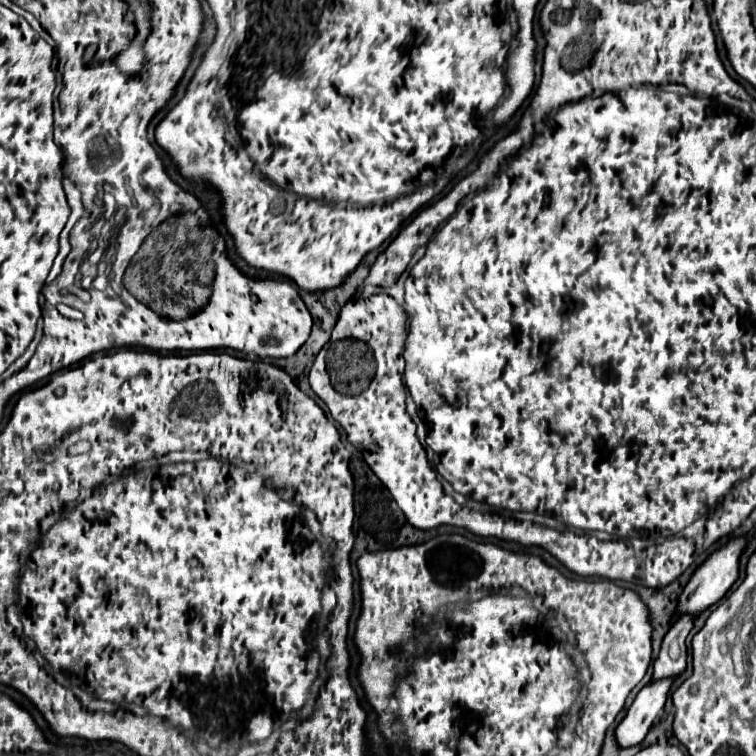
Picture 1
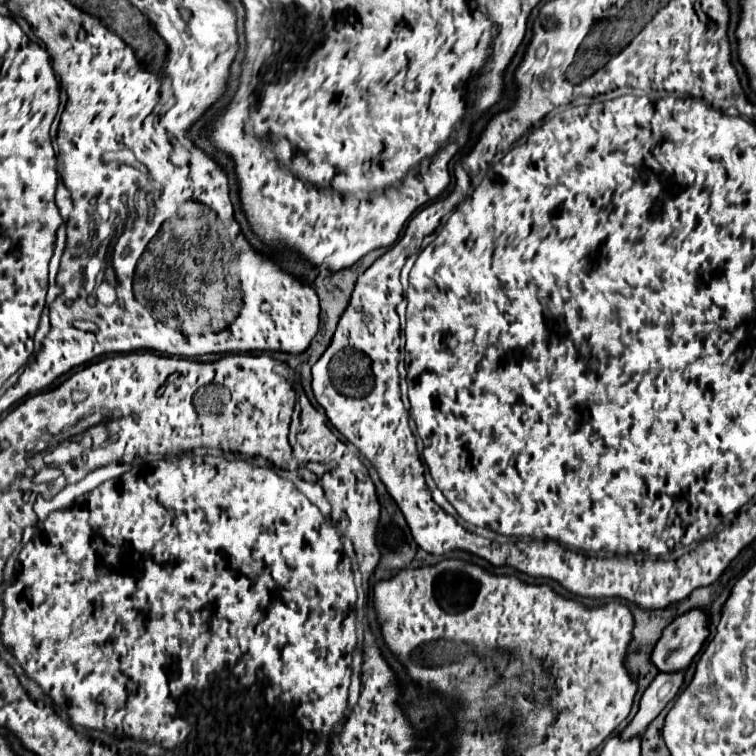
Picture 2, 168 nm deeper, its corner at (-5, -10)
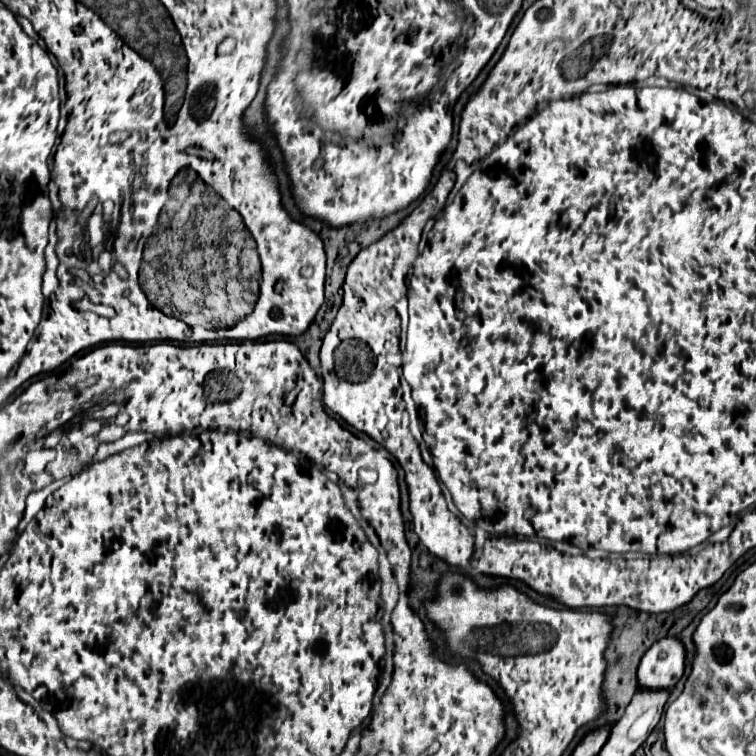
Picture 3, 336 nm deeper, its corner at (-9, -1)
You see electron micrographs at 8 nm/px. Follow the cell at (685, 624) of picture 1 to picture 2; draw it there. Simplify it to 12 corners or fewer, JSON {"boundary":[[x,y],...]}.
{"boundary":[[658,673],[620,739],[642,737],[676,697],[684,673]]}

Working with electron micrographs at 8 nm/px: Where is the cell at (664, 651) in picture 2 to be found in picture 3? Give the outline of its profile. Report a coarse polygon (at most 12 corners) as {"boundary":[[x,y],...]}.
{"boundary":[[662,638],[642,656],[642,688],[670,688],[684,674],[680,638]]}

